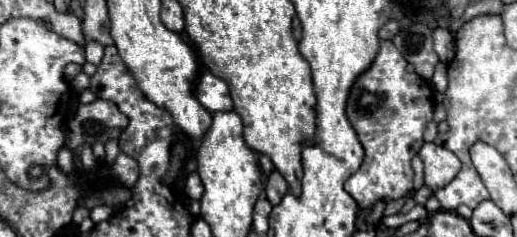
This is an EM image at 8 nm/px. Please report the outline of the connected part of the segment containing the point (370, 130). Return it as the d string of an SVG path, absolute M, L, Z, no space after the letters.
M381 41L379 55L355 81L347 101L347 117L365 149L365 161L359 171L347 179L345 191L361 209L371 209L377 201L389 203L401 199L413 189L411 159L421 149L423 131L433 119L433 91L427 81L417 73L405 71L405 67L407 61L397 47L393 47L391 41Z

